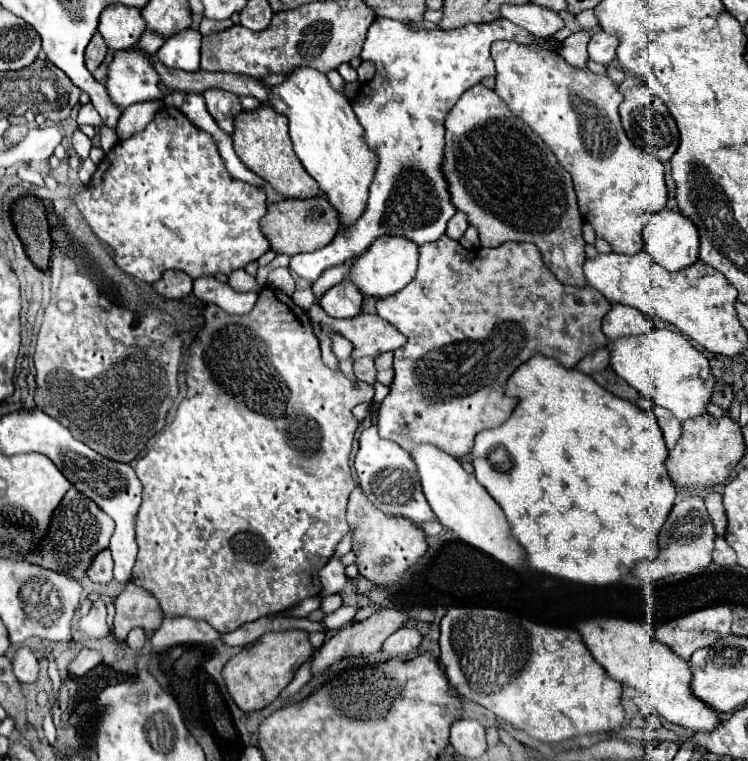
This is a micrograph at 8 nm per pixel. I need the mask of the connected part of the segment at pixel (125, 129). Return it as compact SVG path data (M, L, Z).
M146 101L146 103L134 103L134 105L130 105L122 113L122 117L118 121L118 127L116 127L118 139L122 141L122 139L128 139L134 133L142 131L154 119L154 115L156 115L156 111L160 107L162 107L160 101Z

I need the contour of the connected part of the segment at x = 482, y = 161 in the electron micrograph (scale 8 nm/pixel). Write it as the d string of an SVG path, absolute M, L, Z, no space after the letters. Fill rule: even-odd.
M474 85L468 89L450 115L446 117L446 159L442 165L452 203L458 211L468 215L470 225L478 227L482 247L498 247L506 241L528 241L534 243L548 269L566 285L584 285L582 265L584 257L584 239L582 239L582 215L576 205L576 193L572 189L572 177L562 169L556 157L548 149L542 139L528 127L524 121L514 117L508 107L496 97L494 91Z

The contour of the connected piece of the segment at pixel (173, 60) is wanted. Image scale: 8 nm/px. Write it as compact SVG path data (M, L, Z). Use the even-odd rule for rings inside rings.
M186 29L184 33L178 33L170 37L156 53L156 57L166 65L174 69L184 71L198 71L200 69L200 43L202 35L194 29Z

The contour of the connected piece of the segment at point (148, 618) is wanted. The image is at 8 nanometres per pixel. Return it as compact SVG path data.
M134 583L126 585L126 589L116 597L114 607L114 637L120 645L124 645L130 629L142 627L156 631L164 619L158 599Z

